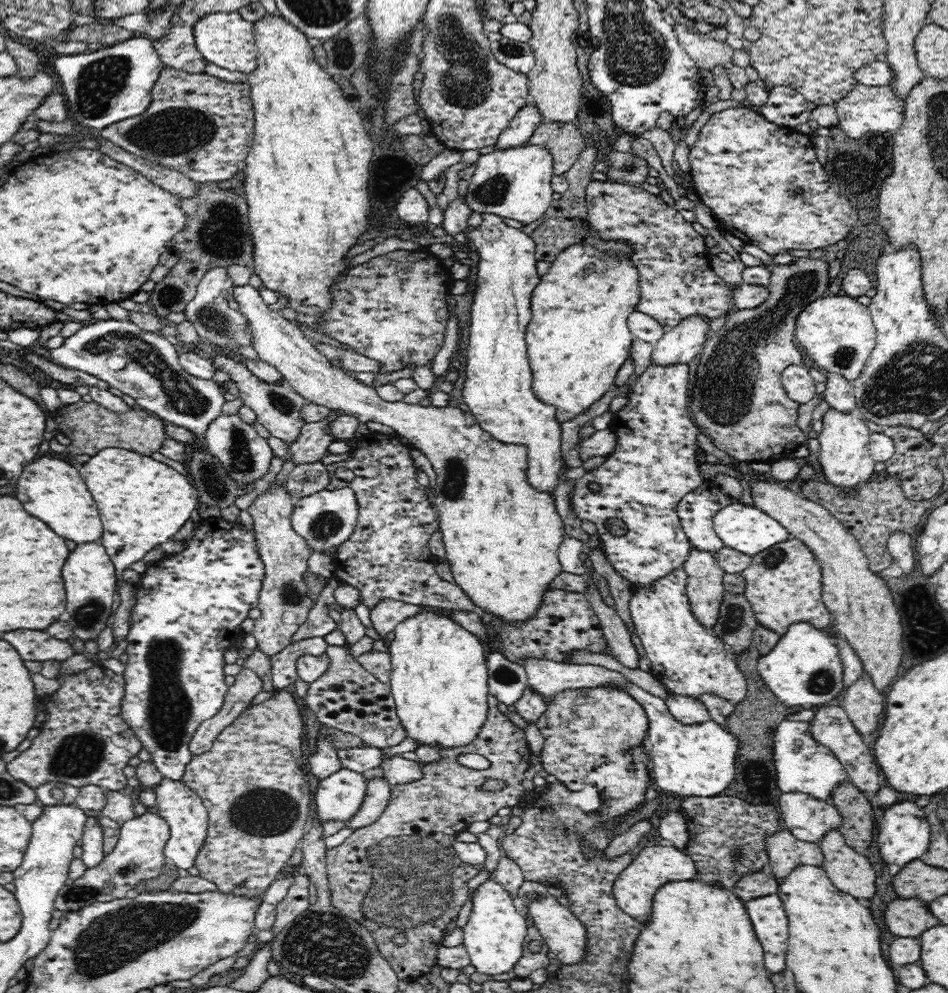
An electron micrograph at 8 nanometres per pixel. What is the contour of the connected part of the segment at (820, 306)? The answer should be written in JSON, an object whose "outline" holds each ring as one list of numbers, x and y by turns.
{"outline":[[827,293,804,307,797,316,795,327,795,341,807,354,812,366,841,374,851,382,860,376,877,341,876,327,869,307,842,293]]}

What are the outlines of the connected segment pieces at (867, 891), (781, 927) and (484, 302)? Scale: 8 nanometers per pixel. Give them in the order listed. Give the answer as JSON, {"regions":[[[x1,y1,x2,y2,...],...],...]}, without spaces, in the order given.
{"regions":[[[828,829,819,840,823,854,822,868,830,881,845,894,872,898,875,870,868,858,850,847,840,829]],[[770,894,768,896,762,896,762,898,754,898,754,900,748,900,745,902,746,911,750,915,752,925,756,930,756,935,760,940,760,944,764,946,764,962,766,962,766,968,770,972,780,972,782,968,786,968,784,960,786,960,786,950,788,950,788,917,785,913,785,909,782,900,777,894]],[[482,213,481,216,483,219,480,225,476,228,471,228,466,232,470,248,476,250,479,254,479,262,477,266,478,272,476,272,476,288,471,306,471,326,467,348,467,367,465,369,466,383,464,384,462,397,464,397,464,403,470,407,470,411,474,414,476,421,485,432,488,432,492,437,496,437,502,442,522,444,527,447,528,470,526,470,526,475,528,475,530,485,540,491,553,494,554,487,559,483,558,474,560,474,560,470,562,470,564,466,561,452,561,423,557,420,556,406,545,404,535,396,532,382,532,367,530,367,530,361,528,360,528,351,525,341,526,326,528,326,528,322,532,320,532,292,534,292,534,288,540,284,541,280,541,276,538,275,538,271,536,270,536,264,539,262,535,255,536,245,534,239,524,233,521,229,506,225,504,217,492,213]]]}

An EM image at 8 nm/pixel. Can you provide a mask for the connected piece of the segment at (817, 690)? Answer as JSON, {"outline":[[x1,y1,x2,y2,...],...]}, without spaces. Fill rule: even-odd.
{"outline":[[796,621,767,655,759,657,757,673,786,706,822,706,836,698,844,688,843,663,834,637,831,628,820,629,808,621]]}

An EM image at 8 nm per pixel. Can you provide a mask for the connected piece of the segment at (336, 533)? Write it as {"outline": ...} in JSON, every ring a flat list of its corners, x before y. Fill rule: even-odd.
{"outline":[[327,488,311,494,310,496,304,496,294,500,294,510,292,516,290,516,290,523,292,523,292,529,296,532,296,535,305,540,307,546,313,551,320,552,324,555,328,552,333,552,331,556,334,557,334,553,338,550,338,546,342,542,346,542,350,536,354,533,358,523,358,499,356,499,355,492,351,488,340,488,340,490,328,490]]}

